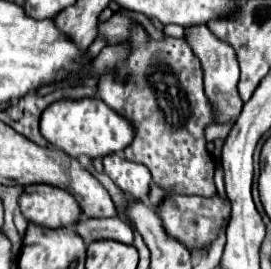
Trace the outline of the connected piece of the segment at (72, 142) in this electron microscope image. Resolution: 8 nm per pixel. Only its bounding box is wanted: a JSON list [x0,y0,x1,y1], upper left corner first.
[40,97,136,159]

